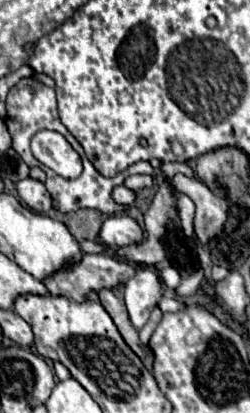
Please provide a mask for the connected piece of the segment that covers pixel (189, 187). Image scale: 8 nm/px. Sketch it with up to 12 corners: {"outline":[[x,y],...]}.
{"outline":[[177,174],[175,190],[195,202],[195,234],[209,244],[225,228],[227,202],[197,178]]}

